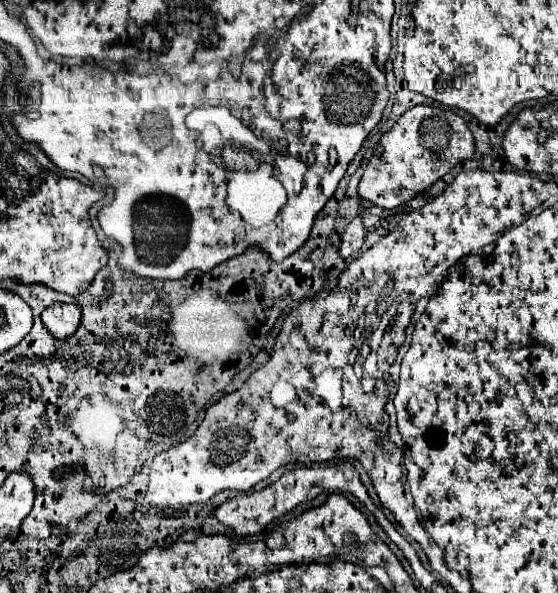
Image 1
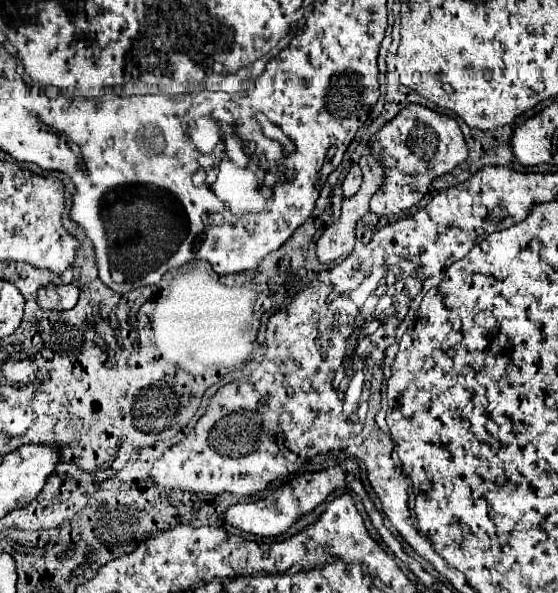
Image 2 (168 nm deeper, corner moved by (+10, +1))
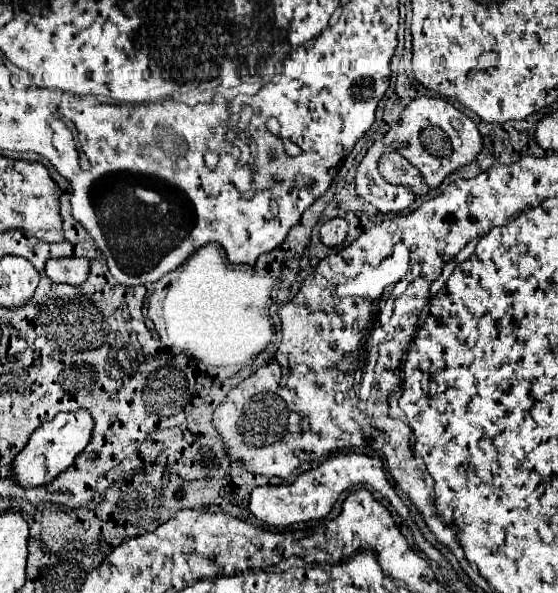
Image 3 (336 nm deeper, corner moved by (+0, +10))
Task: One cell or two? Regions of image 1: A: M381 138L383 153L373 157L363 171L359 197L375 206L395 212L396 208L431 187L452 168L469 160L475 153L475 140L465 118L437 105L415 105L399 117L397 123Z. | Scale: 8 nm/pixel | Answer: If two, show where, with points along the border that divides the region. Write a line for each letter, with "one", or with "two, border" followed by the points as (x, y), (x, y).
A: one

